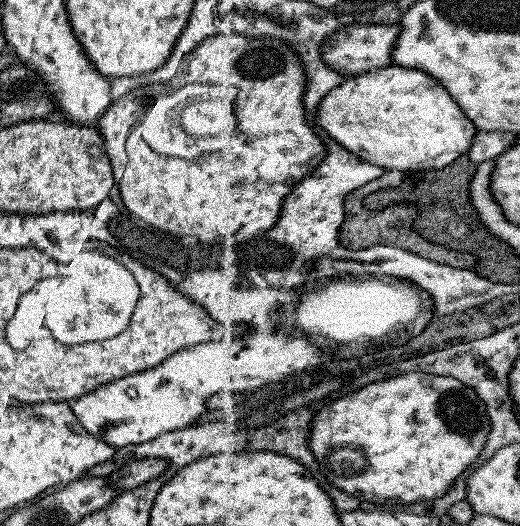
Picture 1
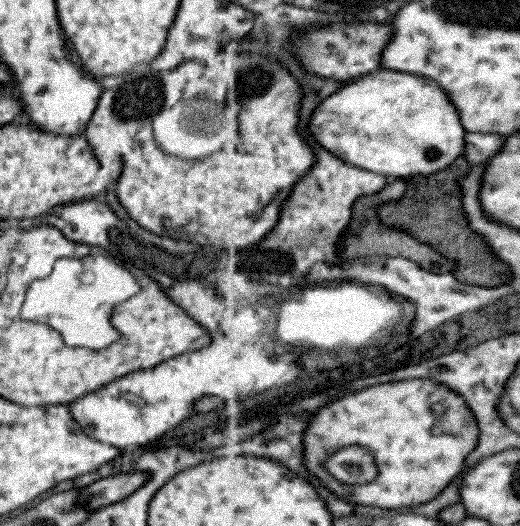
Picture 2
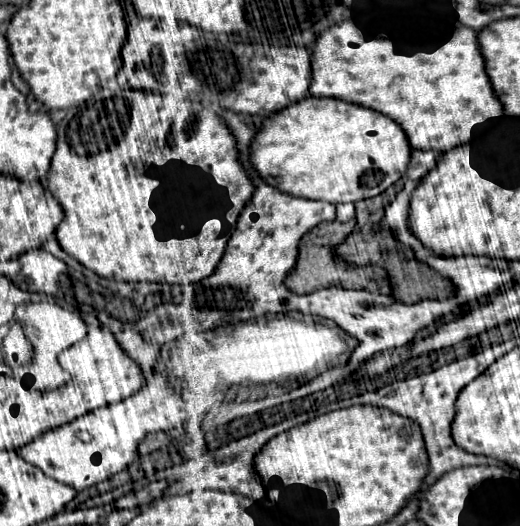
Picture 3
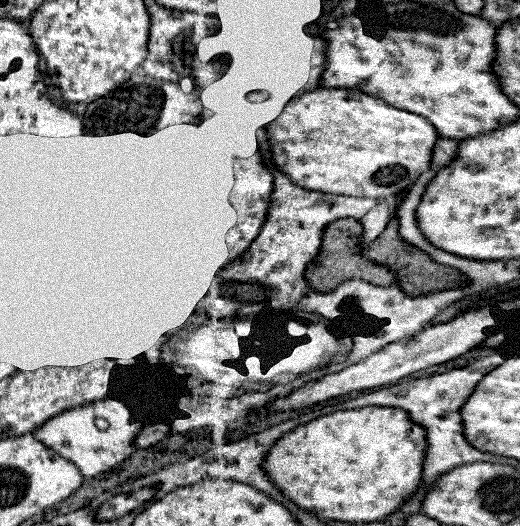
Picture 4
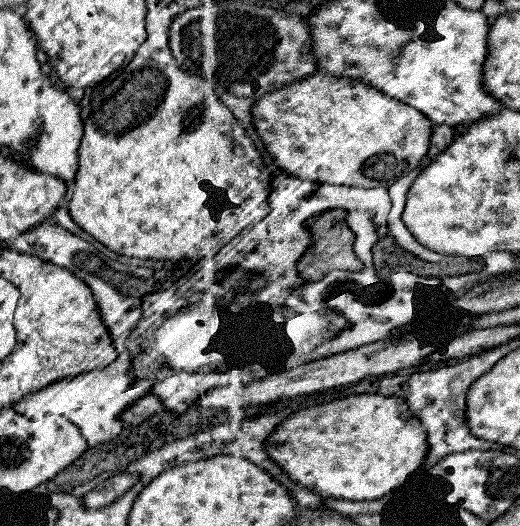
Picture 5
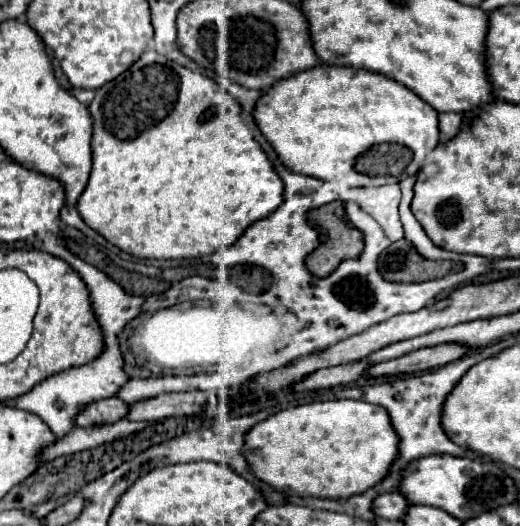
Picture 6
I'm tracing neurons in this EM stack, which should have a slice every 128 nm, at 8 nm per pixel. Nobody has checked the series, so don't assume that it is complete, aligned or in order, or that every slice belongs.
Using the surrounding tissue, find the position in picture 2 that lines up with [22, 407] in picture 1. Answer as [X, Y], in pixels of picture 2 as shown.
[25, 412]

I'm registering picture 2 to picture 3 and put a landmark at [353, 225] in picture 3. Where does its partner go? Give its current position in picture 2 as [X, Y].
[402, 199]

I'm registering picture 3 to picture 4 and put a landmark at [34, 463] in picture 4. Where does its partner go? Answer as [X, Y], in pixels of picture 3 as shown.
[12, 477]

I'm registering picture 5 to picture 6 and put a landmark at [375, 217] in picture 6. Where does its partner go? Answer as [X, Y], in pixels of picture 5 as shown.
[362, 221]

